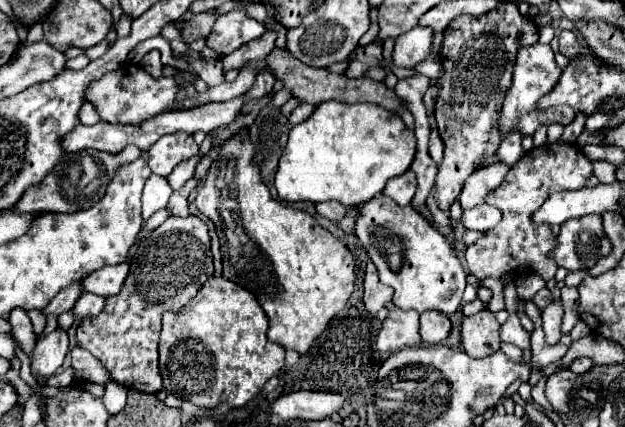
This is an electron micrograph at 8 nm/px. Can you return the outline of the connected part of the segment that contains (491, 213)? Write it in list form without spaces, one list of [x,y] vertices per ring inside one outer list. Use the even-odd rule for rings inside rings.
[[[479,204],[479,208],[473,210],[465,210],[463,212],[463,224],[469,230],[491,230],[495,228],[495,224],[499,224],[503,212],[499,212],[499,208],[489,206],[489,204]]]

